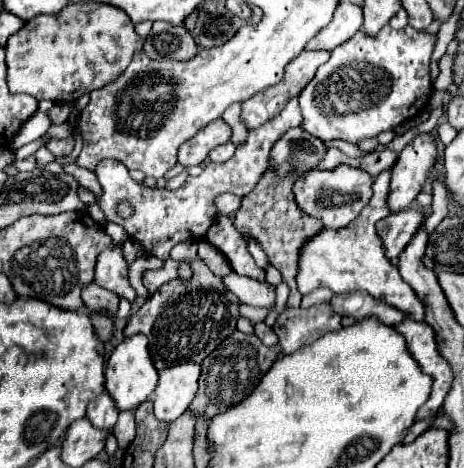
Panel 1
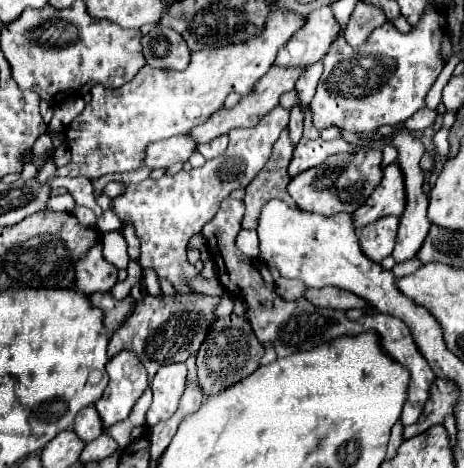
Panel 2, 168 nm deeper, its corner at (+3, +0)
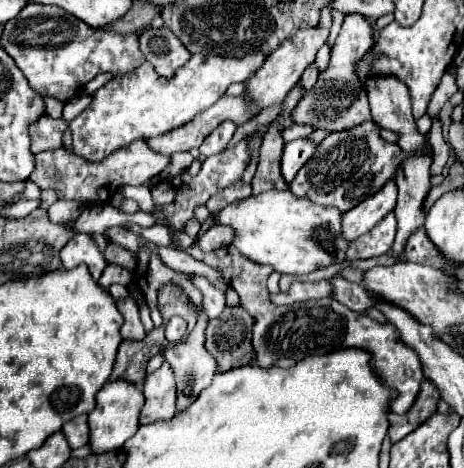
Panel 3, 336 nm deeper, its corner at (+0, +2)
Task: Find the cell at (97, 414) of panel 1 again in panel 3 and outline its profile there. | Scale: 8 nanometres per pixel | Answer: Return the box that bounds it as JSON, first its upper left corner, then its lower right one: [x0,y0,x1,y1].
[62,415,90,449]

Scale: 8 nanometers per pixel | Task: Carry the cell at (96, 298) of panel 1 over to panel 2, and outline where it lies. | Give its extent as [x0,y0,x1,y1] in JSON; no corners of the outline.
[89,293,133,333]

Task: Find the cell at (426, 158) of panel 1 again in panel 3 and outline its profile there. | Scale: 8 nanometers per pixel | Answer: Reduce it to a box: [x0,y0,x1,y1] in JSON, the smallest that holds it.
[342,179,398,241]

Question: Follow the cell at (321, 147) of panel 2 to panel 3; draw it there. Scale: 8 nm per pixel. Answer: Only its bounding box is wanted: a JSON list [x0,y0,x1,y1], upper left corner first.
[282,139,318,183]

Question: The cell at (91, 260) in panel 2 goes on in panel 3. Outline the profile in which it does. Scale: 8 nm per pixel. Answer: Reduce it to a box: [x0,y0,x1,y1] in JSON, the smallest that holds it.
[62,233,106,281]

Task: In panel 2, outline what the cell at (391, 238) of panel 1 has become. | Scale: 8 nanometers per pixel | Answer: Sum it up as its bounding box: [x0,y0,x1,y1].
[359,217,399,263]

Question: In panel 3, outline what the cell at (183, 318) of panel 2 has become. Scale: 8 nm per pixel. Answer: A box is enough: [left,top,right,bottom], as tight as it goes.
[110,327,174,383]

